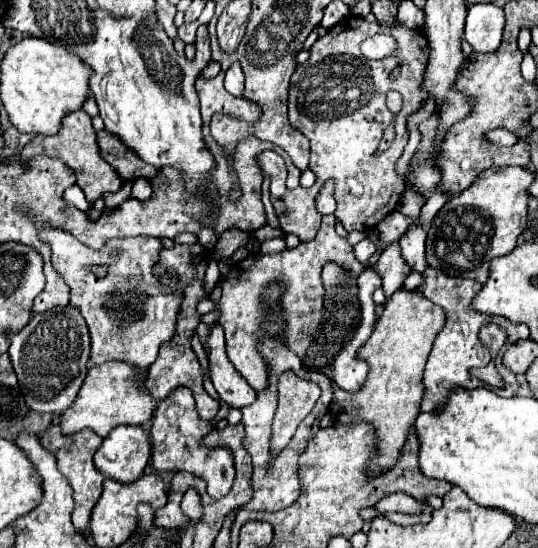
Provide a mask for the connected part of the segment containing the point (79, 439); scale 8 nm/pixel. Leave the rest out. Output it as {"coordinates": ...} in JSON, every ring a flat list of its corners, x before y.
{"coordinates":[[54,422,44,434,42,434,42,446,46,450,50,450,56,460,58,460,58,470,68,478,72,490,74,490,74,502,76,502,76,508,72,512,72,522,74,522,74,528,78,532,84,532,88,528,88,518,90,518,90,512,92,508,96,506,100,494,102,494,102,480,104,476,94,468,94,462,92,462,92,456,94,452,98,450,98,446,102,444,102,438,96,436,92,430,80,430,76,434,70,434,70,436,64,436,60,432,60,426]]}

